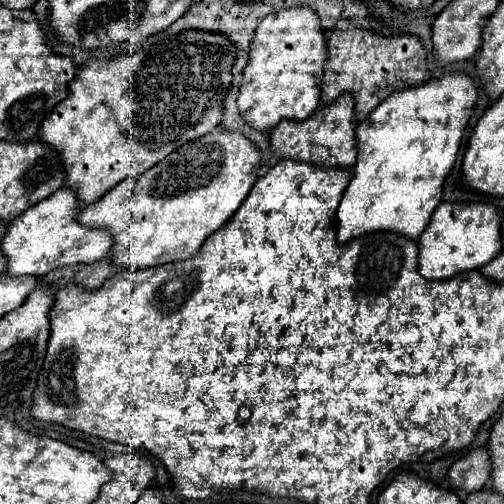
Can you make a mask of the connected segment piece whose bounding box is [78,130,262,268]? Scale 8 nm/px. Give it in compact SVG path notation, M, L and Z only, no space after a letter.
M232 130L210 132L202 138L190 140L188 144L180 146L176 152L172 152L172 156L168 156L168 160L162 160L160 164L156 164L156 168L150 168L142 176L128 178L116 184L116 188L106 192L100 200L88 204L78 214L78 220L86 226L108 228L112 232L114 236L112 260L118 266L150 268L184 260L188 256L194 256L202 246L202 242L224 222L228 222L228 218L234 216L234 212L248 196L254 182L258 180L258 170L262 166L260 160L262 152L244 134Z

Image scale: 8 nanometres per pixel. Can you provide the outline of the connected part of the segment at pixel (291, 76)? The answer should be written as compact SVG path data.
M292 6L268 14L256 28L250 62L244 68L238 96L244 120L258 130L270 130L284 118L306 120L320 104L326 60L326 36L320 28L320 16L310 6Z

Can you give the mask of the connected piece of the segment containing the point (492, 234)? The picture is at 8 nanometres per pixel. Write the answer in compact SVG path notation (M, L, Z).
M442 202L418 240L420 274L428 280L446 280L472 268L482 268L502 252L502 216L492 202Z

